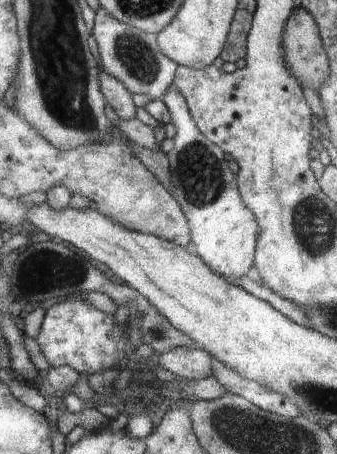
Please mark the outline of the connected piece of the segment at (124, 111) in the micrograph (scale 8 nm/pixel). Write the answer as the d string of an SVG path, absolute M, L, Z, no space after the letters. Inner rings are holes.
M103 67L100 68L100 86L103 88L106 102L110 104L120 119L134 120L138 116L138 106L134 102L131 90L128 90L124 82L120 82L114 74L110 74Z

